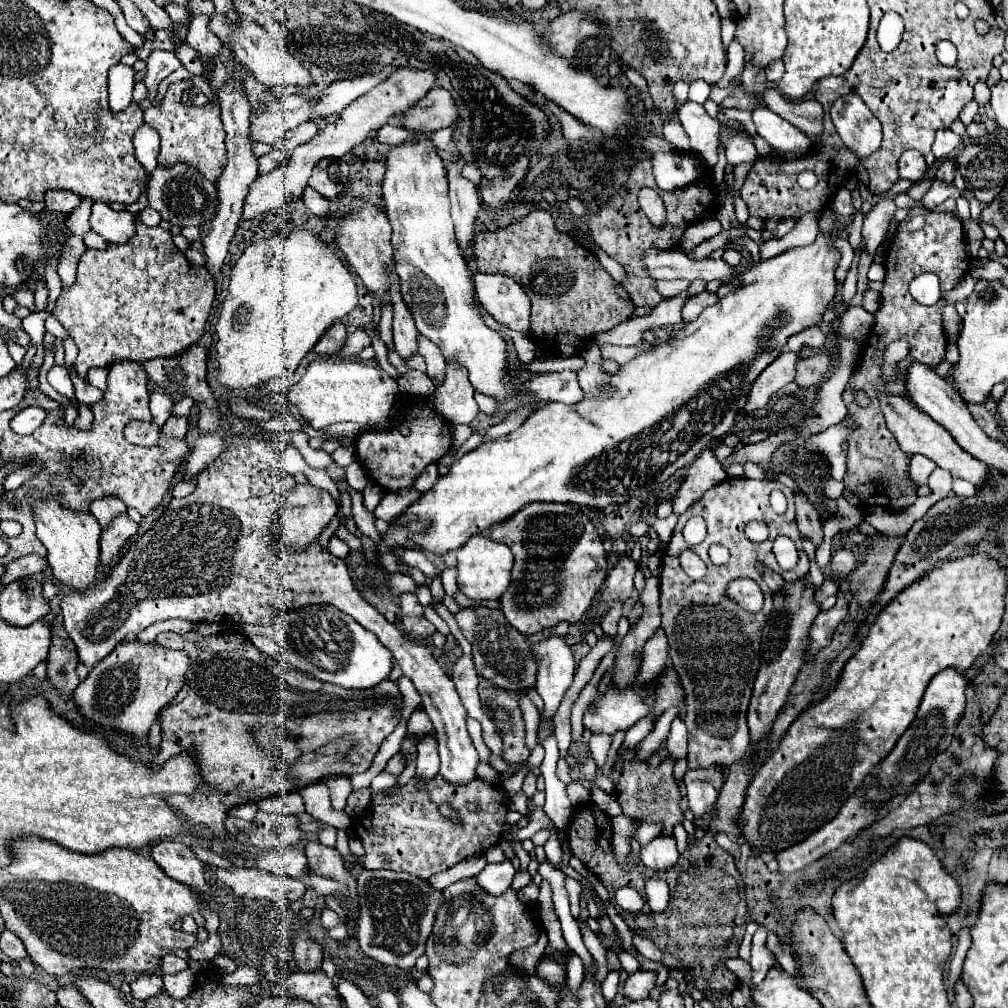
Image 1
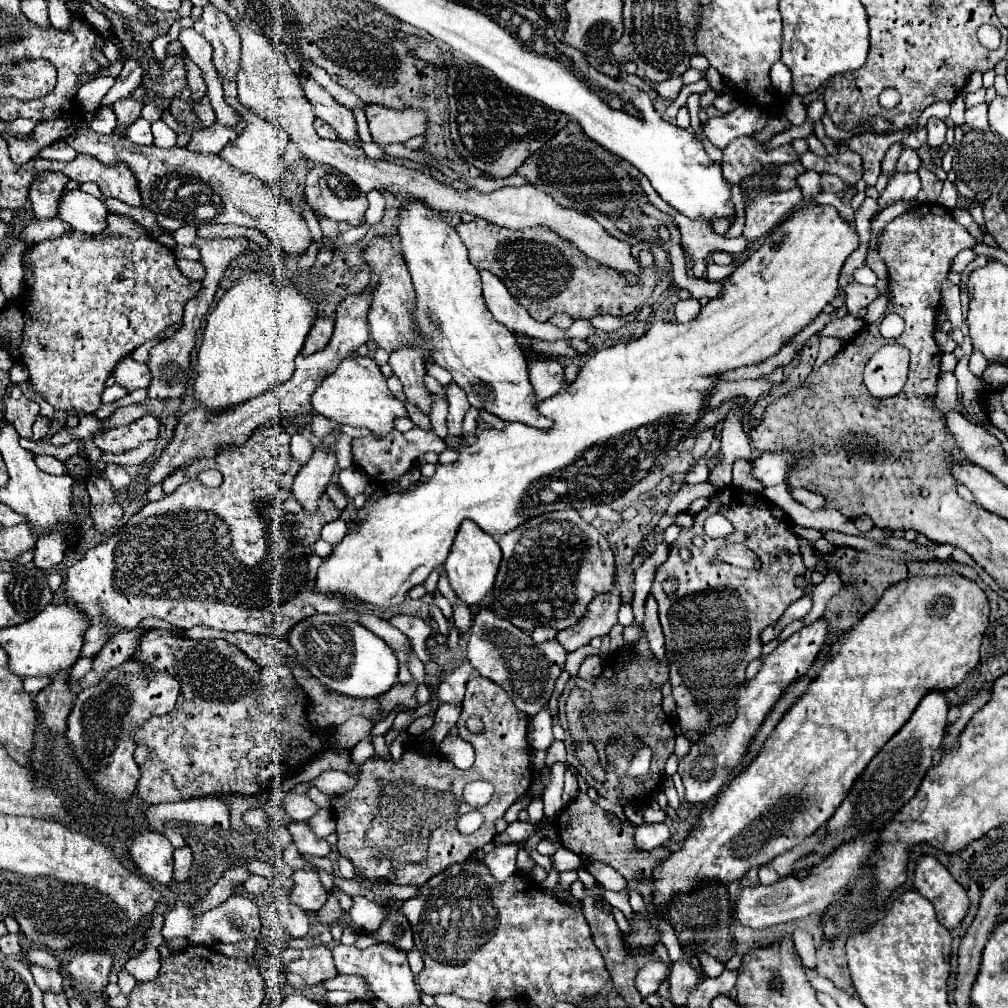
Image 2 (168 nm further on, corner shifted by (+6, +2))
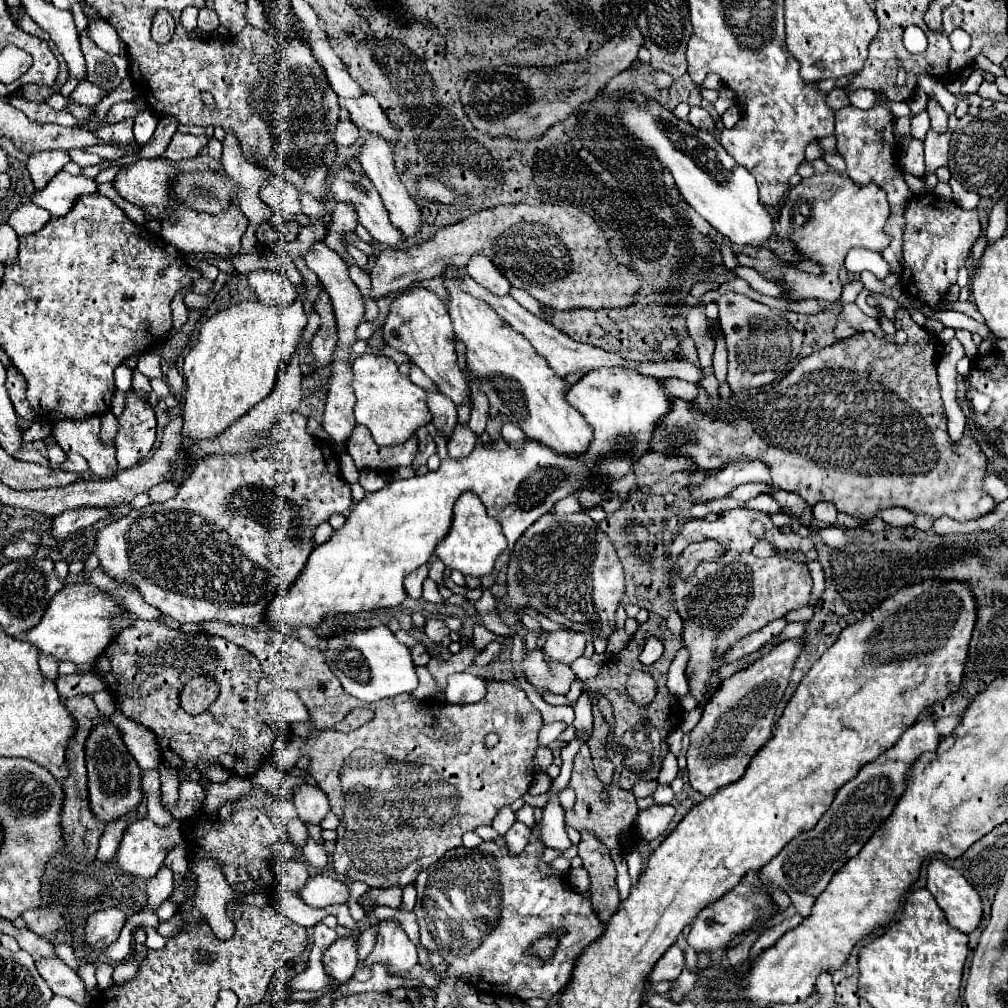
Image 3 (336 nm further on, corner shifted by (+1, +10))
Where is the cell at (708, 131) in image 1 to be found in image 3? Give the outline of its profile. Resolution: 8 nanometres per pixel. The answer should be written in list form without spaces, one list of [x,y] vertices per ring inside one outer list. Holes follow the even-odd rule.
[[[733,104],[723,116],[721,116],[721,120],[723,120],[723,124],[725,124],[725,128],[733,128],[739,120],[741,120],[741,106],[739,104]]]

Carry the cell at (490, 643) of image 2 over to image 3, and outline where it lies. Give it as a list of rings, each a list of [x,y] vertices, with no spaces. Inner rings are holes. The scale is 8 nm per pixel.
[[[541,648],[525,652],[521,660],[521,670],[527,682],[533,684],[541,696],[545,694],[545,690],[553,694],[567,694],[569,684],[575,678],[575,674],[567,664],[545,660],[545,654],[541,652]]]

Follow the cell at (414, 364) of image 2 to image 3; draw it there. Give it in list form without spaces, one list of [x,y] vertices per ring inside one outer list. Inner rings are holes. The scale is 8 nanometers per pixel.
[[[427,392],[427,408],[433,416],[435,428],[451,436],[451,430],[457,422],[457,410],[455,410],[455,404],[449,400],[449,396],[441,392]]]

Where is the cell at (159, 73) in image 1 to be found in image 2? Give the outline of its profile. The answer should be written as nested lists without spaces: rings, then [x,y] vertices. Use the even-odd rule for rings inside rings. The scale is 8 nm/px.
[[[130,98],[126,100],[120,100],[112,106],[114,114],[118,116],[118,124],[128,128],[134,120],[140,118],[140,110],[142,110],[142,102],[130,102]]]

